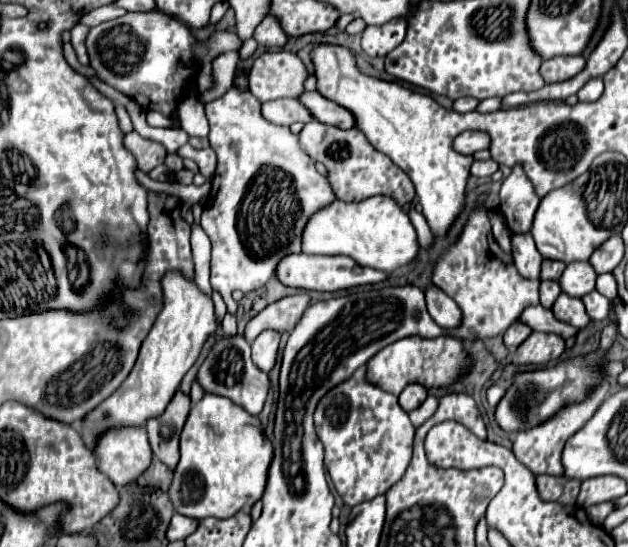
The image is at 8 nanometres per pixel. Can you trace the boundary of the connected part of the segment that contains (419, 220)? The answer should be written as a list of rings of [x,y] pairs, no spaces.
[[[415,197],[412,199],[412,205],[410,205],[408,215],[416,229],[420,247],[423,249],[430,249],[434,243],[434,237],[423,214],[416,211],[417,204],[418,199]]]

